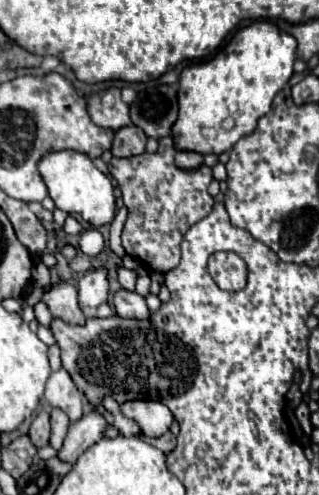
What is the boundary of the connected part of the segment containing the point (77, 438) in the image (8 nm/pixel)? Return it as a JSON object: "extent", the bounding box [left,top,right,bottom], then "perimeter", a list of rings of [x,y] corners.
{"extent":[58,410,106,462],"perimeter":[[[92,410],[88,414],[84,414],[80,420],[70,424],[68,436],[64,440],[64,446],[58,452],[58,458],[66,460],[66,462],[76,462],[78,456],[92,444],[96,444],[96,440],[100,440],[104,436],[106,430],[106,420],[100,412]]]}

